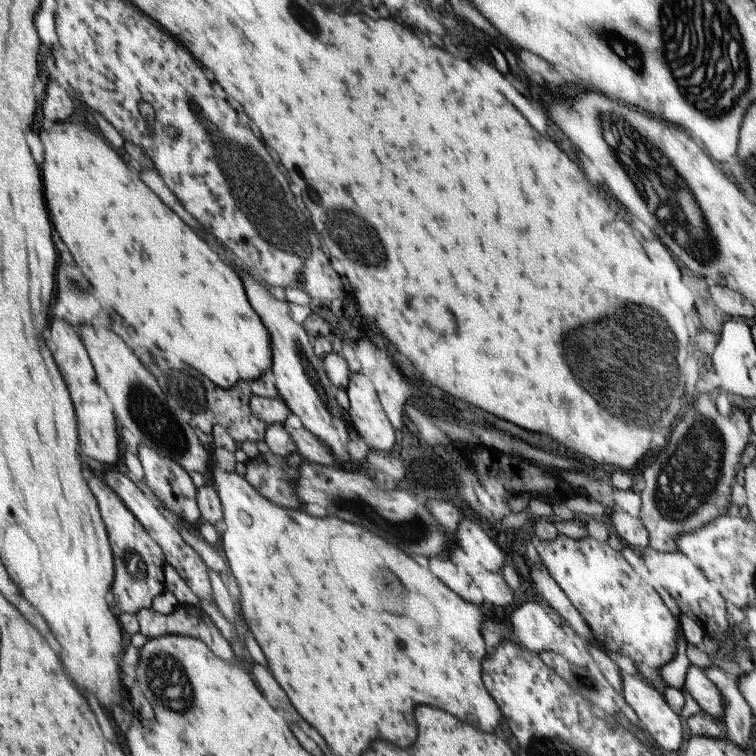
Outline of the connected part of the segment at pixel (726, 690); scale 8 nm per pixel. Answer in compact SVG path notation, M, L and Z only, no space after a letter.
M706 667L703 673L718 687L723 698L723 721L728 737L738 746L748 748L748 738L752 732L753 712L742 696L737 681L716 667Z

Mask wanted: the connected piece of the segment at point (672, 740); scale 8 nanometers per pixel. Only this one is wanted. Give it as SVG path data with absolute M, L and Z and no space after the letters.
M621 671L623 696L637 714L643 728L668 752L674 752L684 742L680 718L670 710L662 694L642 676Z

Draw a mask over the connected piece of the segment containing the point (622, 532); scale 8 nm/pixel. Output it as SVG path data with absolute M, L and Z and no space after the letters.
M619 508L614 510L611 520L619 538L624 540L629 547L640 552L649 546L649 532L640 516L635 516Z

